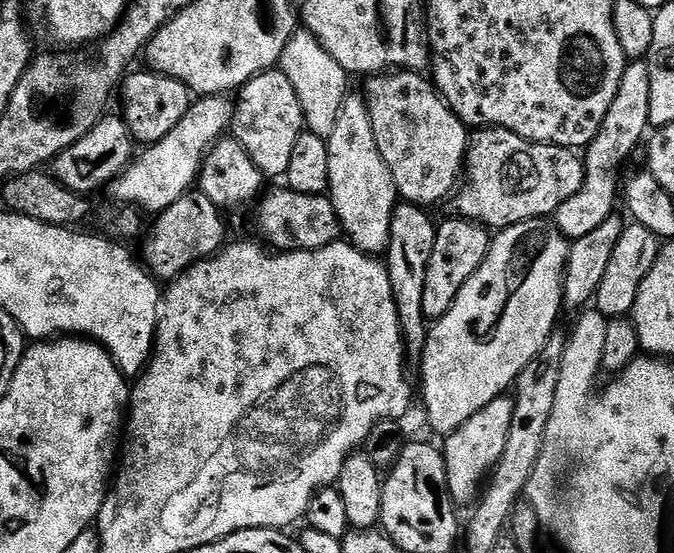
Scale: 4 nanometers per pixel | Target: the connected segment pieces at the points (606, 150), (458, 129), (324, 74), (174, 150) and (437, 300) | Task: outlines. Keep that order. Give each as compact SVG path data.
M632 62L624 69L624 81L622 81L622 90L619 95L619 99L615 99L615 105L610 106L608 111L603 113L604 121L600 124L600 133L591 140L587 145L588 148L588 160L583 161L584 172L583 180L580 185L570 196L565 196L556 206L554 213L555 231L559 232L561 237L575 238L577 236L585 236L592 232L593 228L597 227L603 220L601 220L612 206L614 196L618 194L618 188L616 192L616 186L610 176L608 167L611 166L612 160L616 160L627 154L631 150L632 146L639 142L640 131L643 130L644 124L649 123L648 119L648 66L644 62Z
M416 70L373 75L362 91L362 99L368 107L378 154L382 154L382 162L386 162L392 175L396 196L409 204L429 206L448 191L451 193L461 177L470 128L448 109L448 103L436 91L431 79L424 77L423 80L420 76L423 75Z
M303 30L293 32L285 41L284 48L280 51L278 67L286 74L286 78L290 78L290 86L294 86L294 94L298 96L305 121L312 126L330 126L336 120L336 111L340 108L342 95L346 90L344 68L338 66L338 62L334 62L334 58L330 58L330 54L322 50L318 41Z
M220 94L201 95L193 99L189 103L187 114L178 124L161 140L147 145L143 149L145 152L127 165L129 168L116 180L115 199L133 206L145 204L148 208L159 210L169 208L174 201L184 196L197 183L202 170L204 150L215 136L220 135L223 130L225 133L229 127L230 108L227 103L224 105L224 100L225 97Z
M467 218L444 220L435 225L430 247L426 252L426 263L422 268L422 306L428 318L440 316L448 308L454 295L454 283L463 282L475 271L490 247L490 236L485 225Z

